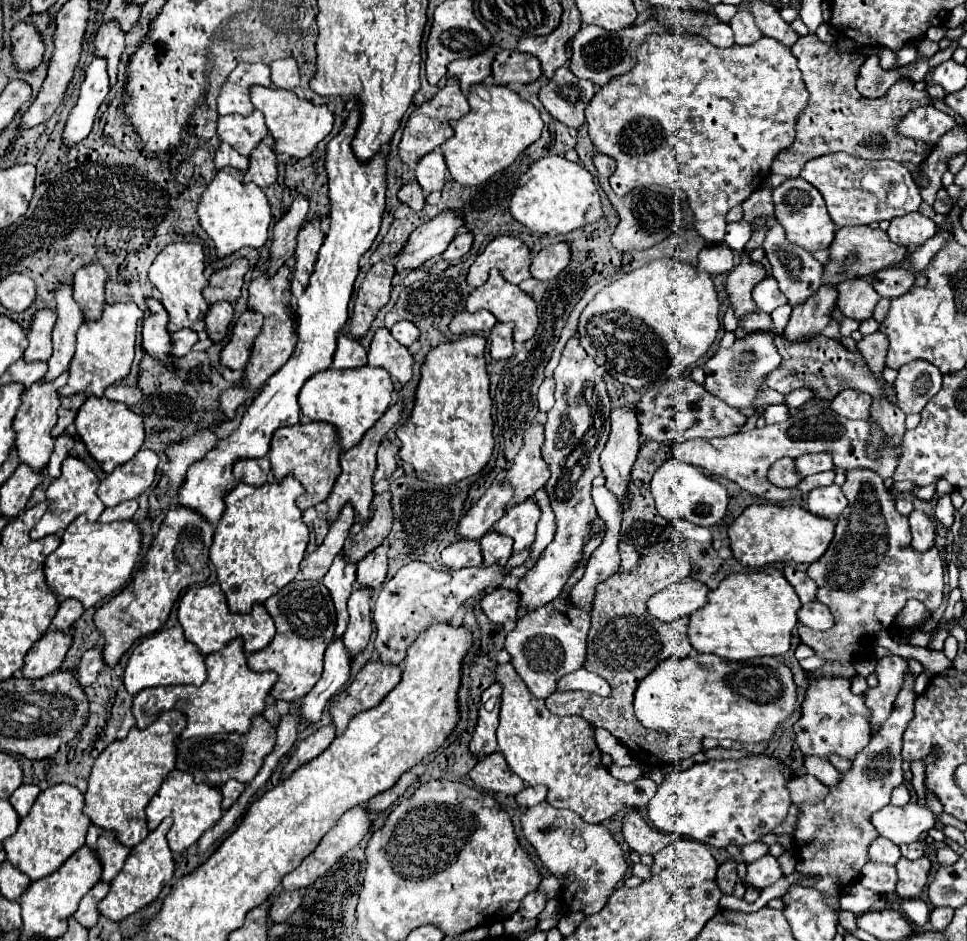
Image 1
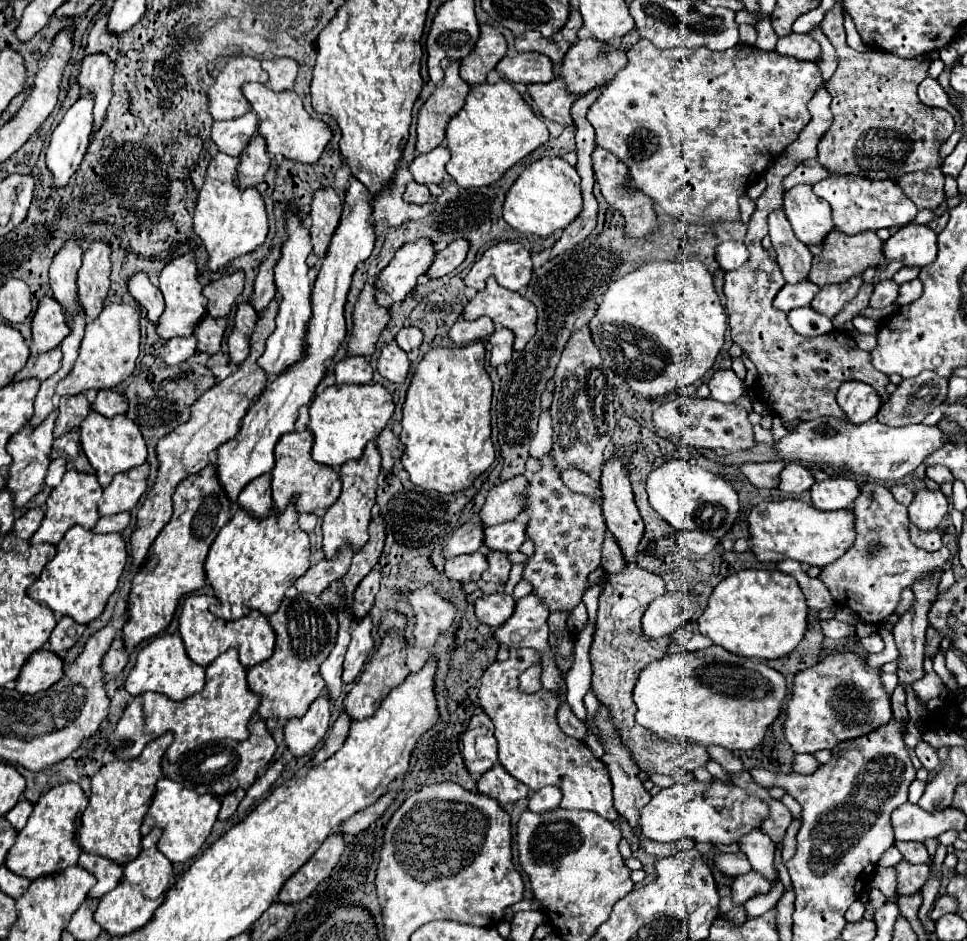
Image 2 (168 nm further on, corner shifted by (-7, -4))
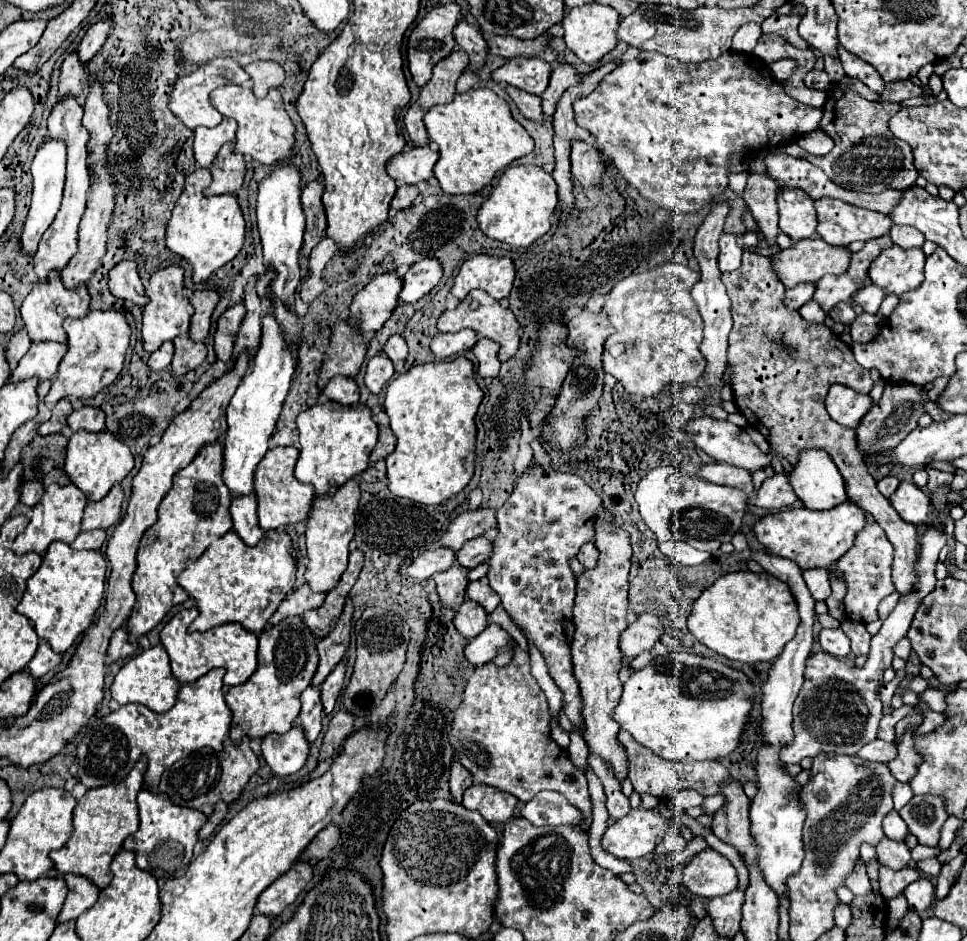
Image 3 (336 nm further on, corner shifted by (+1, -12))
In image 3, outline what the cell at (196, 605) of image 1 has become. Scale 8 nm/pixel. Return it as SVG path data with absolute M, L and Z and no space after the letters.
M196 607L184 609L184 611L176 613L160 631L162 647L166 649L166 653L170 657L170 667L172 667L174 679L178 679L182 685L186 685L186 683L194 683L196 679L200 679L204 673L208 673L214 667L224 667L226 669L224 685L236 687L236 685L246 683L258 667L258 663L256 663L258 637L252 631L244 631L244 627L240 627L238 623L226 623L226 625L220 625L206 633L190 631L190 623L196 619L196 615L198 615Z

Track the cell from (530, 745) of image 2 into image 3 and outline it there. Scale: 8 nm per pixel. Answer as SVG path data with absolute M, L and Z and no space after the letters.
M516 649L512 663L506 667L498 667L492 661L476 667L466 683L464 699L454 713L448 739L454 761L472 773L474 783L512 793L524 803L544 789L558 791L584 813L584 831L588 831L592 803L586 775L570 763L568 753L554 743L546 725L550 725L546 695L530 675L528 653Z

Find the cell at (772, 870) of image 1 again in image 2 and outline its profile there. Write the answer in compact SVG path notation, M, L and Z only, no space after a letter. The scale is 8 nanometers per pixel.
M750 871L746 875L740 875L732 883L734 903L740 903L740 905L746 903L746 899L750 899L752 895L768 893L768 891L770 891L770 881L764 879L764 875L760 875L758 871Z

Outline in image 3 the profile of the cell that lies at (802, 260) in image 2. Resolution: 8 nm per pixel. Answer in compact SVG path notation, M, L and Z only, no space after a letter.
M750 173L742 197L748 203L754 219L756 219L756 223L758 223L758 227L770 247L774 247L776 235L778 235L776 195L778 195L778 183L772 175Z

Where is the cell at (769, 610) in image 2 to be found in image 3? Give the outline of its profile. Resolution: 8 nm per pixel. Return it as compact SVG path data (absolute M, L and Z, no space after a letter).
M736 571L718 577L702 591L688 617L688 629L700 643L740 663L776 659L784 643L796 635L798 623L798 605L786 583L768 573L752 571Z

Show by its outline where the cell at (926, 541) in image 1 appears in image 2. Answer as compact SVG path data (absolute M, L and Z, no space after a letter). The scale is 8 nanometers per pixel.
M924 489L914 495L908 513L910 513L910 521L920 531L934 531L938 529L942 517L948 513L948 501L940 491Z

